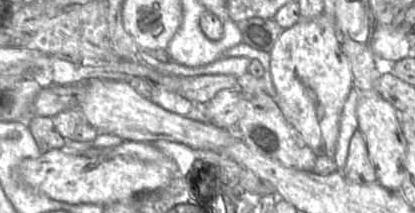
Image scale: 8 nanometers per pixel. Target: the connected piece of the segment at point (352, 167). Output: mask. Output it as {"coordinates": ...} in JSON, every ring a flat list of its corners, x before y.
{"coordinates":[[358,129,350,140,342,174,349,182,355,184,366,185,377,182,376,171,369,158,365,138]]}

